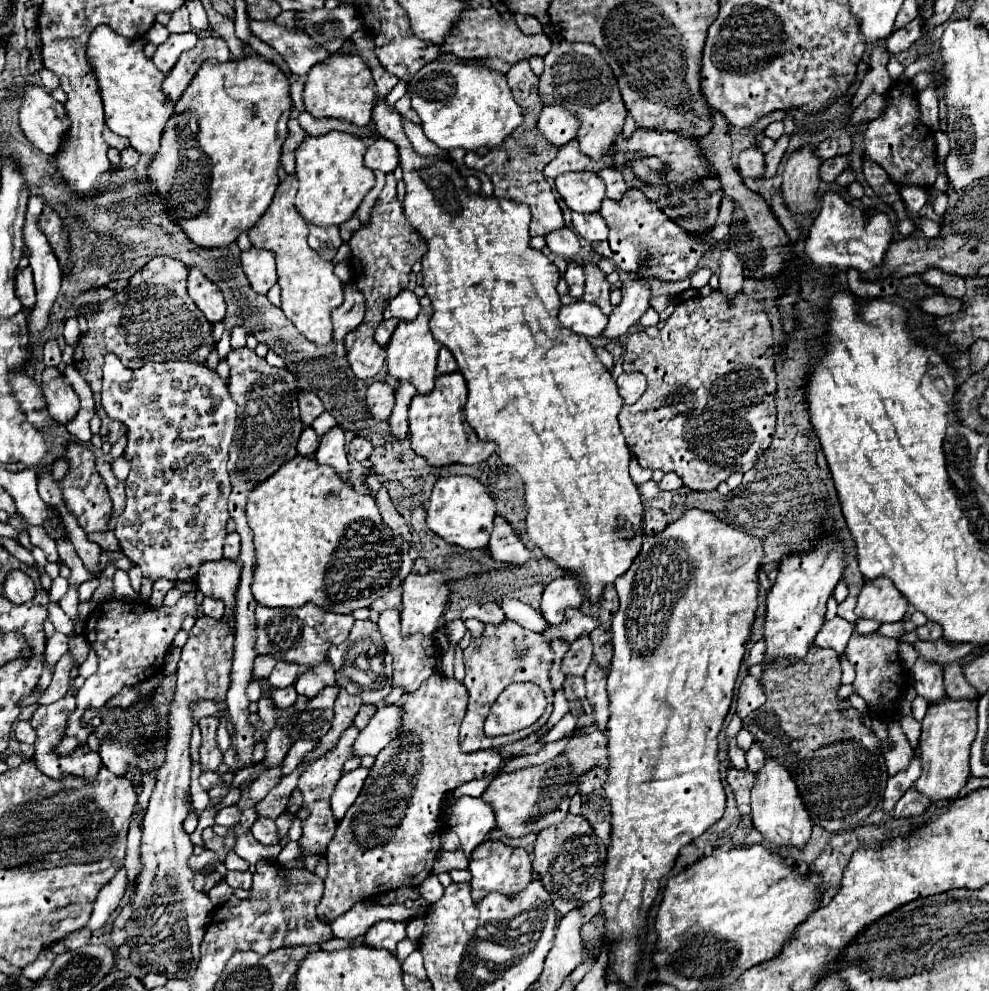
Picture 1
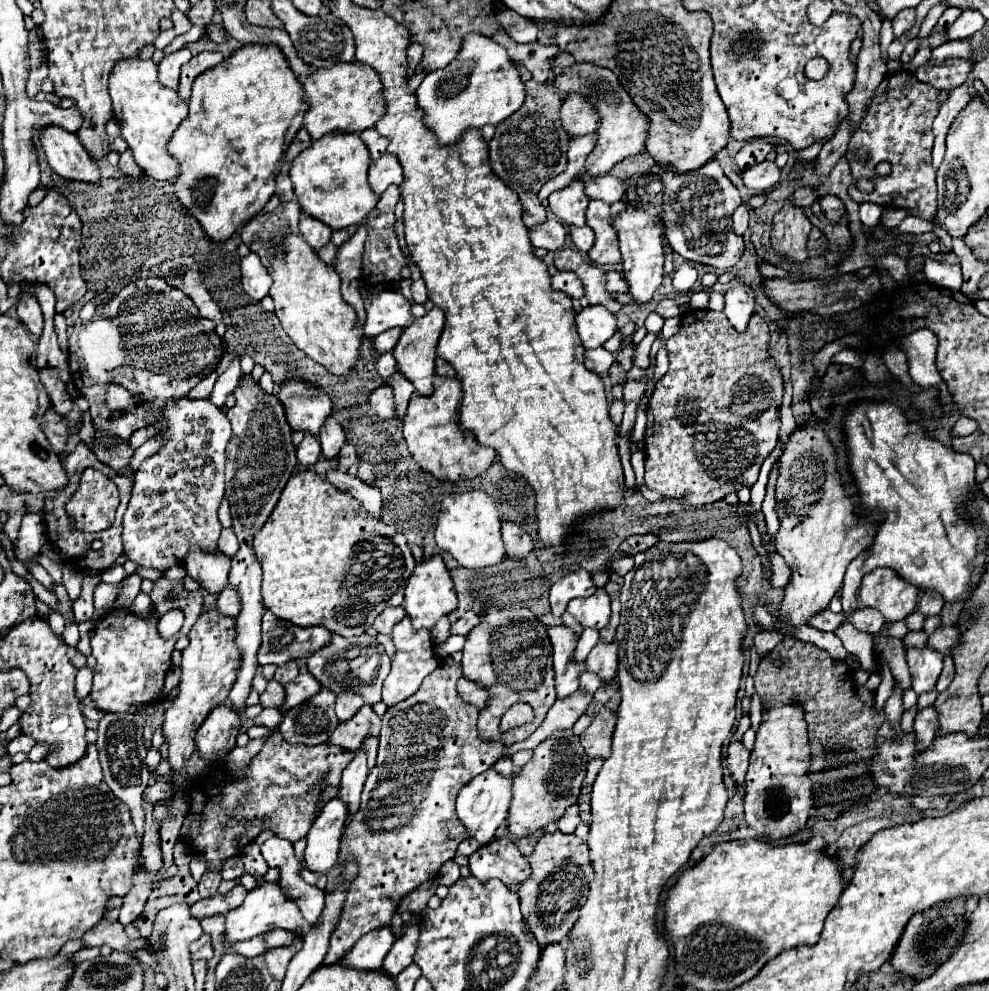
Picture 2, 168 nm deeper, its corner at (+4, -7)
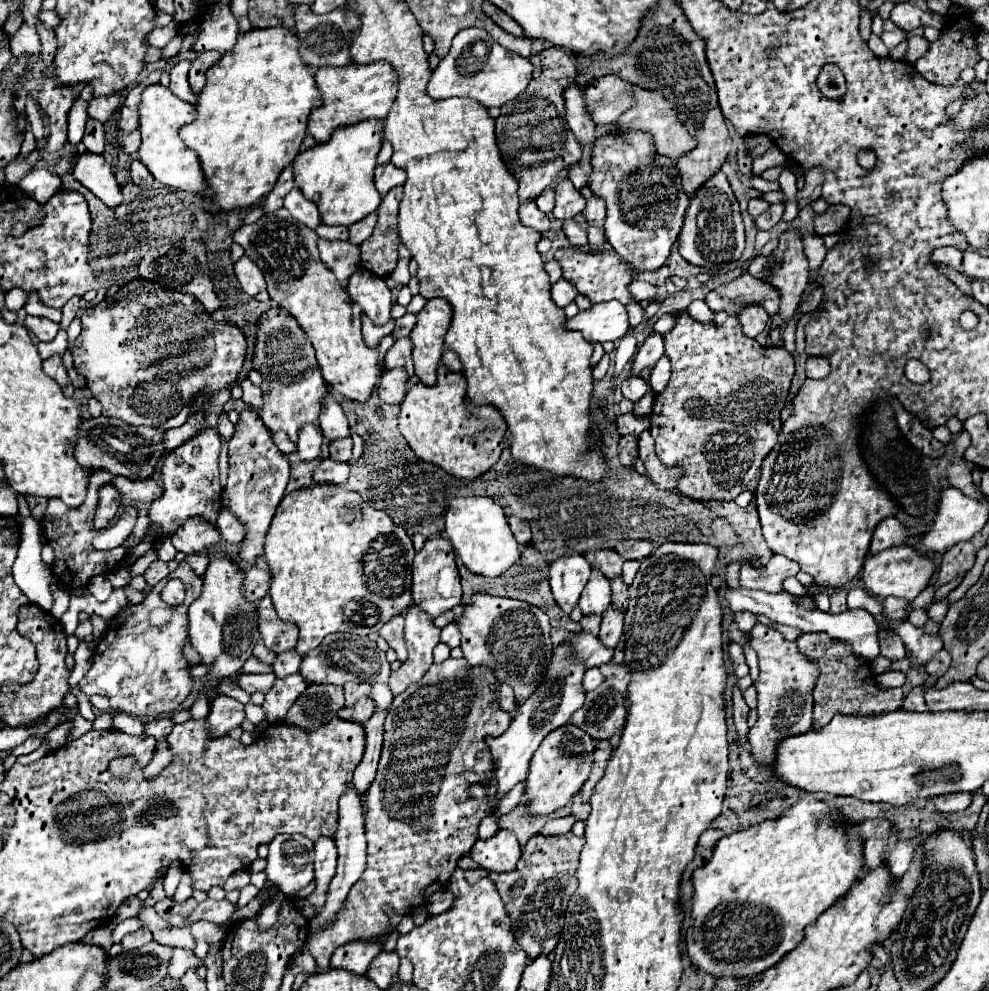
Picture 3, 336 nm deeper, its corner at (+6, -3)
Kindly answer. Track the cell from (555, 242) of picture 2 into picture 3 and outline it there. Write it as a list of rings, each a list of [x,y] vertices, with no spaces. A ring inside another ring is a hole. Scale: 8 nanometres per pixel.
[[[521,202],[521,206],[519,206],[519,218],[521,218],[521,222],[523,222],[525,226],[535,228],[539,234],[549,232],[551,220],[549,220],[549,216],[547,216],[545,212],[541,212],[541,210],[537,208],[535,202]]]

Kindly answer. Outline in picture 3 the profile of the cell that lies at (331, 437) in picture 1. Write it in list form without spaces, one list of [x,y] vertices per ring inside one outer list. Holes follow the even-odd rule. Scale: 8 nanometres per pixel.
[[[331,394],[325,396],[325,402],[323,402],[323,408],[319,414],[319,422],[321,422],[321,432],[327,442],[331,442],[335,438],[349,436],[347,418],[345,418],[339,402]]]

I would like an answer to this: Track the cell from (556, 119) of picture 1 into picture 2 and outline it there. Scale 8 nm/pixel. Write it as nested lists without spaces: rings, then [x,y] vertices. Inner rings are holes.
[[[571,94],[561,106],[561,120],[569,136],[585,136],[599,128],[599,112],[583,94]]]

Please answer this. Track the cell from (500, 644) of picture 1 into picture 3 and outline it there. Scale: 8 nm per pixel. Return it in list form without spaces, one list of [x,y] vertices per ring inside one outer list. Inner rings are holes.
[[[475,594],[465,606],[461,622],[461,650],[471,666],[487,666],[499,682],[515,690],[517,708],[537,690],[553,658],[549,618],[537,606],[521,600]]]

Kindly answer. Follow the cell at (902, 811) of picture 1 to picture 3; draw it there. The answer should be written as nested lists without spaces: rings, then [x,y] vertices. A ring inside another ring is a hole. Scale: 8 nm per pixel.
[[[955,792],[943,794],[933,798],[933,804],[939,812],[954,813],[965,810],[972,801],[971,793]]]

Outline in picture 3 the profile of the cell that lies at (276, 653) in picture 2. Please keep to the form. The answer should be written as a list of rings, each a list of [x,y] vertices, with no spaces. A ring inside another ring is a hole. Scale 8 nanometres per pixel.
[[[265,596],[257,604],[257,610],[259,610],[259,632],[263,636],[265,646],[269,650],[273,650],[275,654],[283,654],[283,652],[293,650],[297,644],[297,634],[299,634],[297,626],[277,618],[269,596]]]

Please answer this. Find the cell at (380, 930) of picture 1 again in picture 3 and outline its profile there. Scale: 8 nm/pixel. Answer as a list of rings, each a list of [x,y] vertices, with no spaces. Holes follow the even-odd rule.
[[[379,938],[351,940],[333,952],[331,968],[345,968],[355,974],[365,974],[369,964],[381,952],[383,952],[383,942]]]

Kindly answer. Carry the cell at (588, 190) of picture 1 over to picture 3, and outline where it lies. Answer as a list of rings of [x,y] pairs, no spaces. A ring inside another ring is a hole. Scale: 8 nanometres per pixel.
[[[569,178],[561,180],[555,184],[555,208],[553,216],[559,220],[569,220],[575,218],[585,210],[585,198],[581,196],[579,190],[571,184]]]

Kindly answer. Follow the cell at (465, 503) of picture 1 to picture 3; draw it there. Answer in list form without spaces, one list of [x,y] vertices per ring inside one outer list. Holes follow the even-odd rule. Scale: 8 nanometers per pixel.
[[[457,496],[449,502],[445,514],[445,532],[453,544],[455,554],[473,574],[483,574],[489,578],[501,576],[509,566],[513,566],[521,556],[521,546],[513,538],[505,512],[489,496]]]

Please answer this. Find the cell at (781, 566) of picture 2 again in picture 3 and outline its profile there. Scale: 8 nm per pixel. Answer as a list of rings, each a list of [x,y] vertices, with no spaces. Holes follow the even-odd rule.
[[[681,312],[681,316],[677,318],[677,324],[669,332],[665,332],[665,352],[671,358],[673,372],[671,372],[671,380],[665,386],[665,390],[655,394],[653,410],[651,410],[651,416],[649,416],[649,420],[651,420],[649,432],[655,440],[657,458],[669,468],[681,468],[683,470],[681,478],[677,480],[677,492],[685,498],[701,500],[701,502],[707,502],[707,500],[735,500],[735,496],[741,494],[743,490],[749,490],[751,494],[755,494],[757,492],[757,482],[759,482],[759,476],[761,476],[761,462],[765,460],[765,456],[777,444],[777,436],[779,436],[779,430],[781,430],[779,412],[781,412],[781,408],[787,400],[791,378],[793,378],[793,354],[787,352],[785,348],[777,348],[777,346],[773,346],[773,348],[765,346],[763,348],[755,338],[743,336],[739,320],[735,316],[729,316],[725,320],[725,324],[717,326],[717,324],[701,324],[699,320],[691,318],[687,312]]]

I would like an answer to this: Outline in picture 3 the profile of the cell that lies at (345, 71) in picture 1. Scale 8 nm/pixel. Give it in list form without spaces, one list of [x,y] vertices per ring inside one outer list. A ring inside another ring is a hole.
[[[349,62],[347,66],[341,66],[341,68],[335,68],[335,66],[319,68],[315,72],[315,84],[321,92],[323,104],[309,114],[307,132],[317,142],[327,142],[331,132],[339,126],[355,124],[359,120],[367,120],[367,118],[385,120],[393,106],[393,100],[397,96],[395,82],[397,82],[395,70],[383,62],[365,64],[365,66]]]

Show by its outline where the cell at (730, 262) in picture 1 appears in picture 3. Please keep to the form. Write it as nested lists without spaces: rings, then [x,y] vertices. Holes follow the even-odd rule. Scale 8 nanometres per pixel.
[[[749,304],[739,312],[739,322],[743,328],[743,334],[749,338],[755,338],[767,324],[769,314],[765,312],[765,308],[759,304]]]

